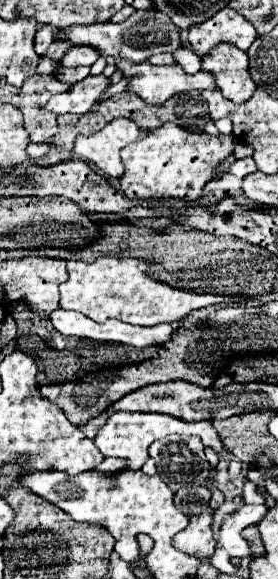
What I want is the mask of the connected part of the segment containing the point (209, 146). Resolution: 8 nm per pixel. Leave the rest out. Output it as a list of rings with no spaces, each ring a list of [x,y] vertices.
[[[167,122],[121,150],[121,158],[125,164],[121,190],[131,200],[195,202],[201,196],[203,186],[211,178],[213,170],[225,162],[235,144],[237,138],[233,136],[195,134]]]

